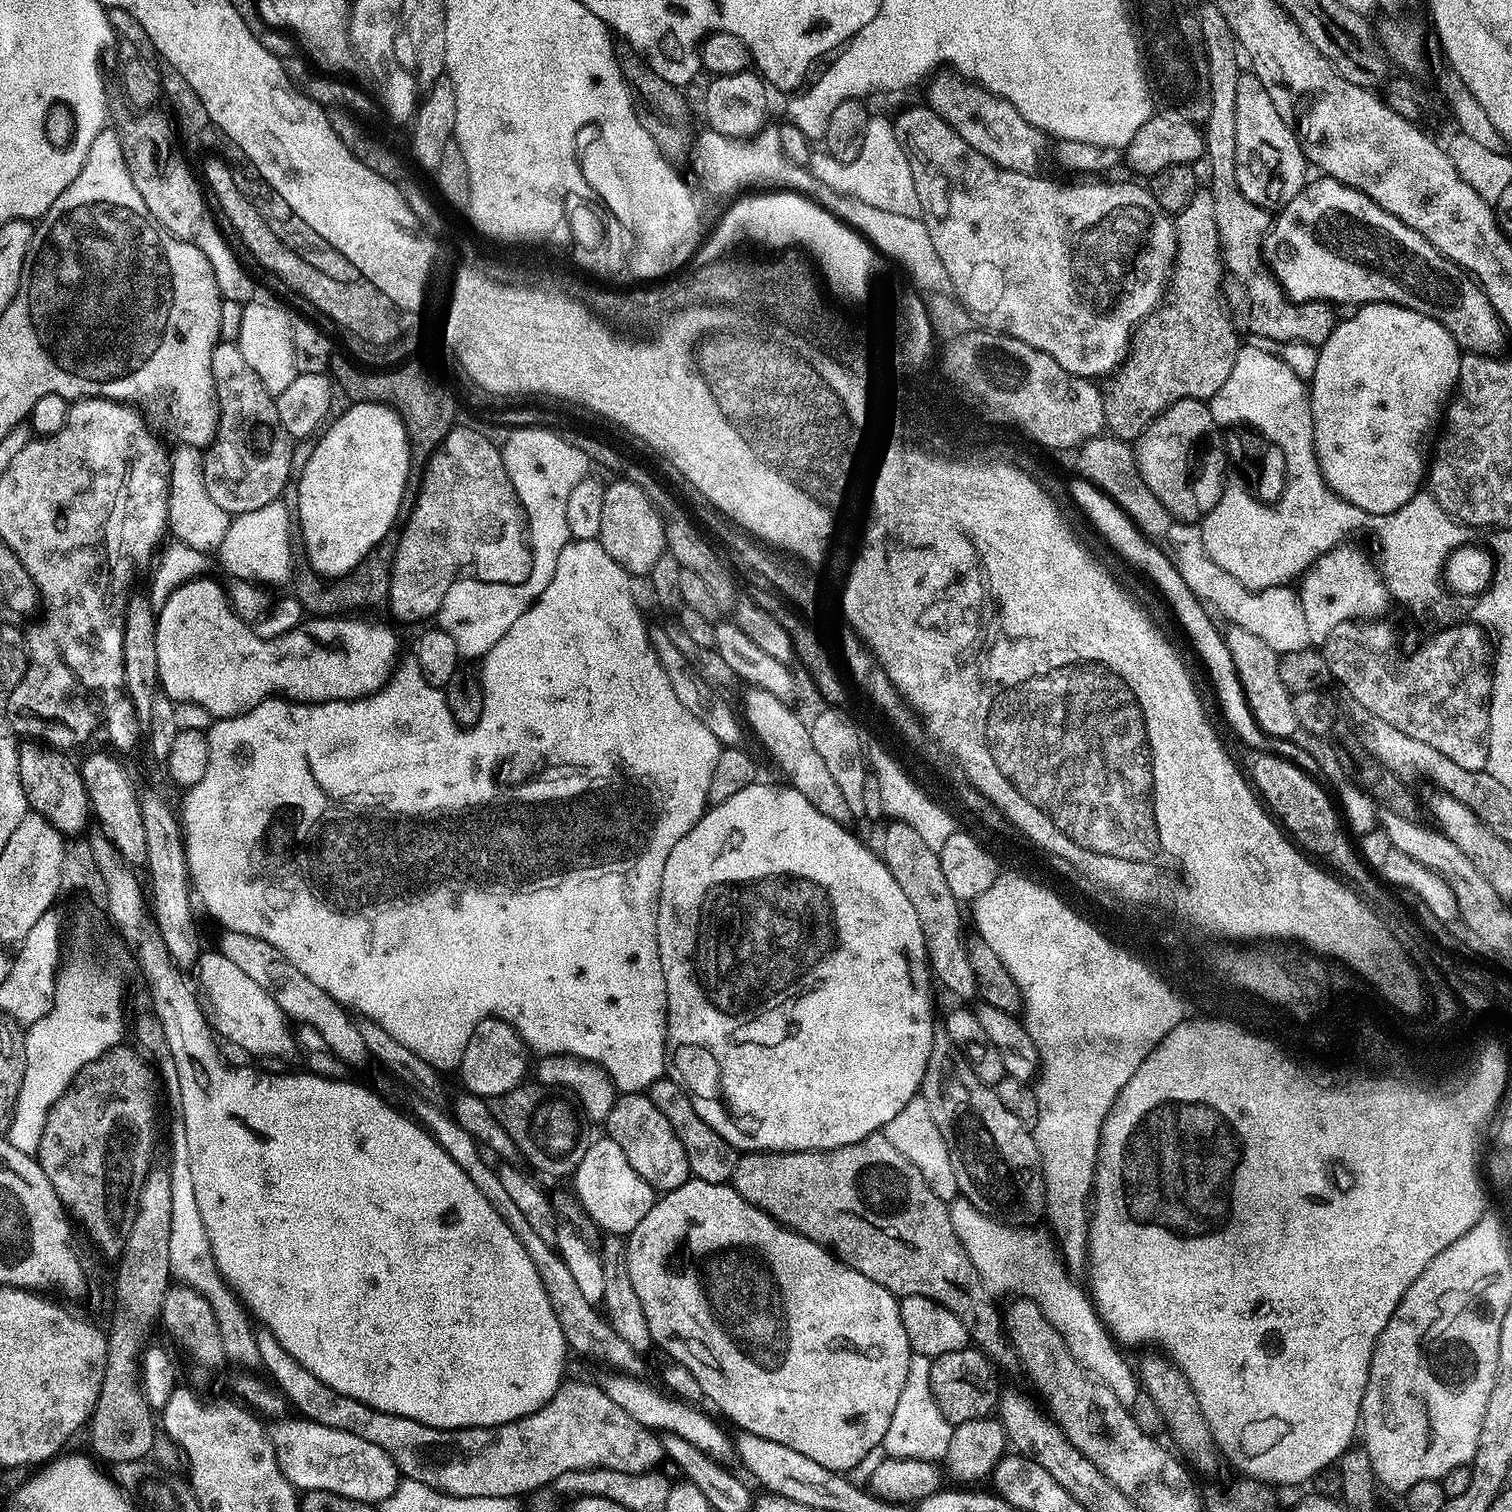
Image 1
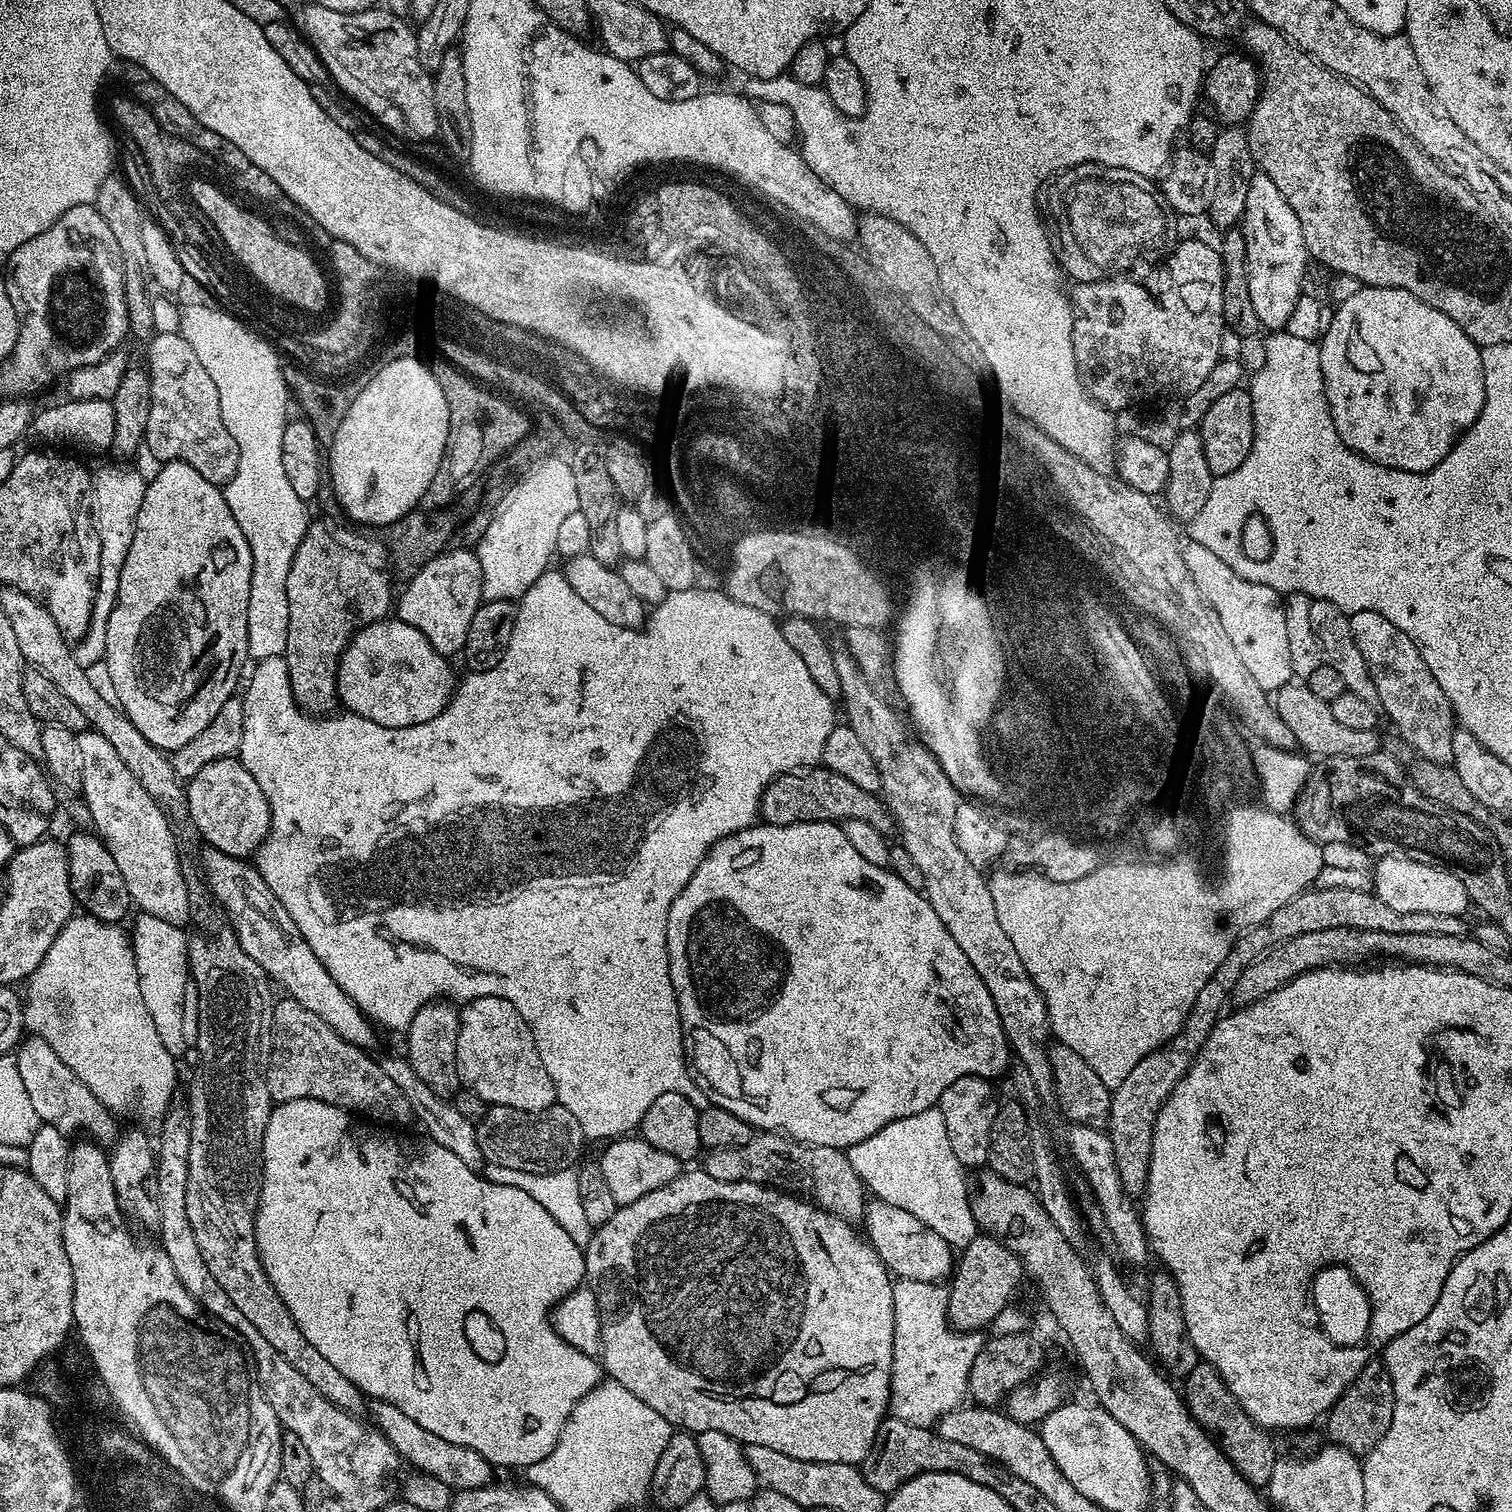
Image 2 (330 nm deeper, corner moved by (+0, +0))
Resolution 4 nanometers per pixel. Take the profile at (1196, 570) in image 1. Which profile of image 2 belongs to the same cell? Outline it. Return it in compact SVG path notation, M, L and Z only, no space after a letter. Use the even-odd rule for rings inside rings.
M1181 539L1180 554L1186 570L1190 572L1190 578L1196 583L1207 604L1221 618L1223 629L1229 634L1230 641L1234 642L1239 657L1255 681L1266 693L1276 693L1293 679L1290 638L1286 638L1286 614L1281 593L1275 592L1270 586L1262 586L1234 574L1234 570L1230 570L1230 566L1226 566L1218 554L1206 550L1202 542Z

